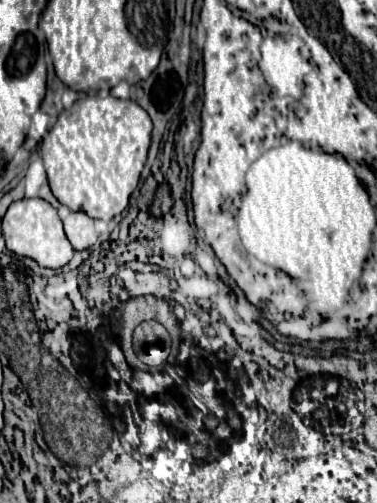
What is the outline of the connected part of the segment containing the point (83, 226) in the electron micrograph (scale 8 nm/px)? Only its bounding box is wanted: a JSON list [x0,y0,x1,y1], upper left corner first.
[61,211,97,251]

